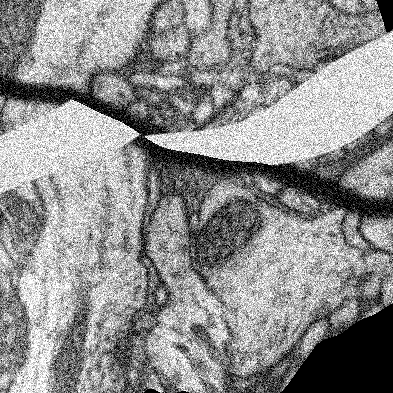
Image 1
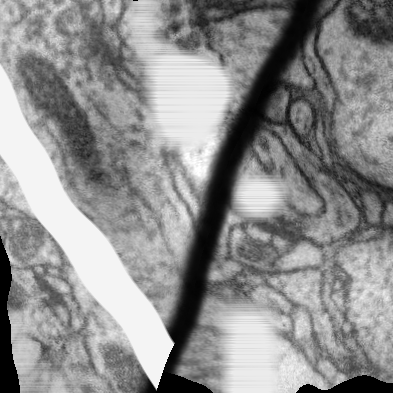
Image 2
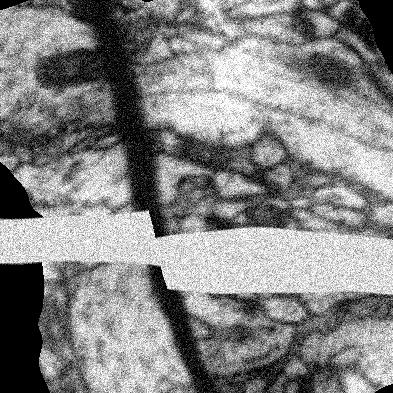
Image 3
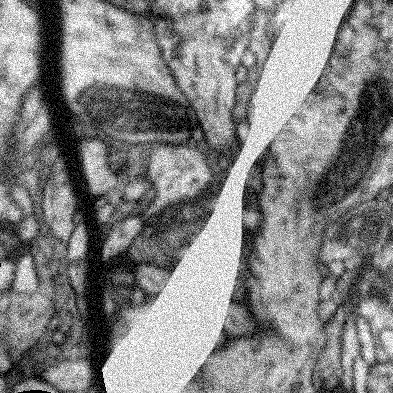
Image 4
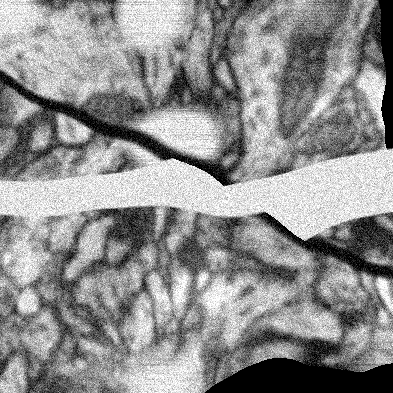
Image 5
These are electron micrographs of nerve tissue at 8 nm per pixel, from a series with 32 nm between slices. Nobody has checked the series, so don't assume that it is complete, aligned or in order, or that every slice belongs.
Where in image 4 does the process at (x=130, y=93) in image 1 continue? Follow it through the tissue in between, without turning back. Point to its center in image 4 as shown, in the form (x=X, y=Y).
(x=154, y=280)

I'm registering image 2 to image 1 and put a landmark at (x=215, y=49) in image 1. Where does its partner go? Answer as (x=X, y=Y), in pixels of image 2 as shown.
(x=302, y=284)

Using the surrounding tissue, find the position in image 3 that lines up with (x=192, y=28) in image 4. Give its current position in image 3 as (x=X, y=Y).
(x=66, y=204)

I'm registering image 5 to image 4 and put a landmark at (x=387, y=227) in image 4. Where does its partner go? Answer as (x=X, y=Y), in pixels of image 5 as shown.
(x=360, y=125)

